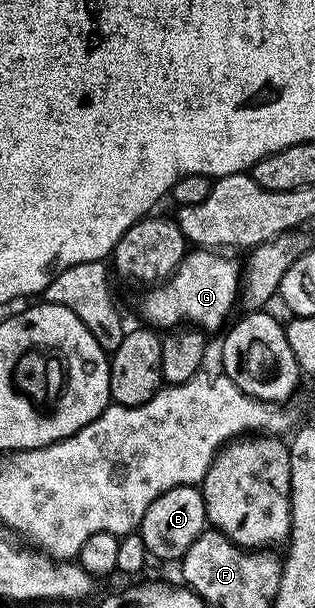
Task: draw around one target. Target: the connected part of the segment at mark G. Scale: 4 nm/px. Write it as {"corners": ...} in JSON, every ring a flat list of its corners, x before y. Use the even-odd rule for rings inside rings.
{"corners":[[192,250,185,254,182,262,174,269,167,280,161,280,145,291,148,293,140,300,140,312,149,320,145,321,156,330,161,330,160,328,176,330,181,326,191,326,196,330,220,327,220,329,223,329,229,323,228,315,231,314,232,307,234,309,237,307,242,279,241,265,239,263,235,264,228,256,231,255,221,254,216,250]]}

